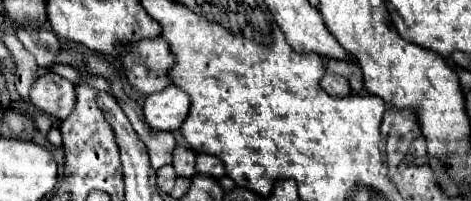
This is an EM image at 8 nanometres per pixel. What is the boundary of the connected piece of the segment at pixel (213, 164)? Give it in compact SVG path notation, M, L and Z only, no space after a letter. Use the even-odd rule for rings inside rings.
M197 155L197 171L203 175L211 175L215 179L225 177L225 165L215 155Z

